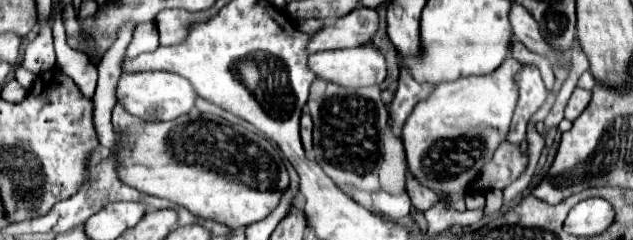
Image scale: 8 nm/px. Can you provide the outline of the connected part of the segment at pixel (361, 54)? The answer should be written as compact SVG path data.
M375 45L313 53L307 65L315 77L351 89L381 85L387 75L383 53Z

